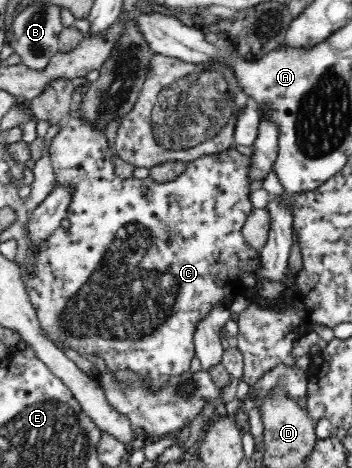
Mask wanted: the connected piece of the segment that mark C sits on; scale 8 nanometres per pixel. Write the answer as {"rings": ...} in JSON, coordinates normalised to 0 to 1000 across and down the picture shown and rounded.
{"rings":[[[202,250],[193,252],[179,263],[179,276],[159,288],[148,301],[142,301],[142,312],[128,316],[128,325],[136,325],[136,335],[142,348],[148,353],[148,363],[153,363],[153,372],[159,376],[156,400],[202,400],[205,412],[199,412],[199,438],[188,442],[188,468],[193,468],[199,483],[182,485],[170,483],[159,487],[159,494],[148,496],[148,502],[139,502],[136,513],[119,519],[119,528],[114,528],[114,536],[108,536],[105,547],[105,564],[99,566],[99,581],[94,583],[91,592],[82,592],[74,600],[74,624],[80,624],[80,637],[85,637],[85,650],[97,658],[102,667],[102,679],[108,679],[108,688],[114,688],[114,701],[125,705],[125,716],[142,724],[142,729],[153,731],[165,744],[176,750],[188,746],[207,746],[222,756],[233,761],[244,761],[253,765],[256,761],[267,763],[287,763],[295,776],[313,788],[372,788],[375,793],[389,793],[398,801],[418,801],[426,812],[426,825],[438,829],[438,833],[455,833],[474,816],[477,806],[483,801],[517,801],[523,793],[534,793],[540,788],[540,771],[545,771],[545,763],[554,761],[554,746],[551,746],[551,731],[548,731],[548,716],[551,703],[557,703],[557,690],[568,686],[568,682],[585,677],[585,669],[602,660],[602,654],[614,652],[614,647],[636,647],[653,654],[659,643],[670,639],[670,635],[682,635],[682,630],[699,630],[707,637],[727,637],[727,605],[733,605],[739,596],[736,575],[739,575],[739,545],[730,541],[716,528],[705,526],[705,519],[693,513],[688,496],[688,483],[693,481],[693,472],[699,472],[705,459],[710,459],[713,451],[719,449],[716,432],[710,432],[710,423],[705,421],[705,408],[713,400],[707,395],[705,385],[705,365],[707,365],[707,348],[710,348],[710,333],[688,331],[688,327],[676,327],[665,314],[648,318],[636,325],[622,325],[614,329],[599,331],[580,331],[565,335],[563,340],[551,340],[551,344],[534,346],[526,353],[523,368],[500,382],[500,387],[483,387],[483,391],[460,391],[452,395],[440,391],[426,380],[412,382],[341,382],[327,374],[324,357],[318,348],[318,335],[330,333],[321,323],[307,318],[307,310],[301,308],[301,293],[298,284],[293,284],[276,271],[261,269],[261,263],[236,263],[227,254],[205,254]]]}

